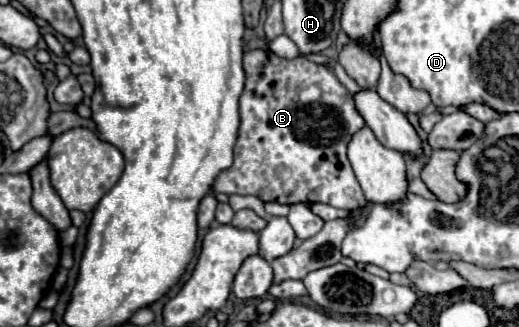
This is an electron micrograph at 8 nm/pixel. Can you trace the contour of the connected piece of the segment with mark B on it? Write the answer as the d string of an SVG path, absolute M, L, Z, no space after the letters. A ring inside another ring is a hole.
M248 50L244 54L244 70L246 70L246 86L240 96L240 136L234 148L234 164L232 168L220 172L214 182L214 192L224 194L252 194L264 202L278 204L314 204L324 202L334 208L356 210L366 204L364 192L352 174L350 162L346 158L346 144L352 134L364 126L362 116L354 108L352 94L338 82L332 70L326 66L314 64L306 58L286 60L276 56L270 50ZM318 86L322 90L322 98L312 104L296 102L296 88Z

